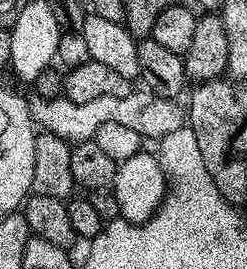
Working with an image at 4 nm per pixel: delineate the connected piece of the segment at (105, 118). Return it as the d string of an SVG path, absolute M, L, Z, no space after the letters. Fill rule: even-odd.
M134 88L128 96L99 96L89 104L72 104L65 96L54 99L35 97L30 102L30 116L45 133L60 136L71 144L91 141L100 124L124 124L140 132L143 140L160 140L184 124L184 106L180 103L172 98L156 96L145 88Z

